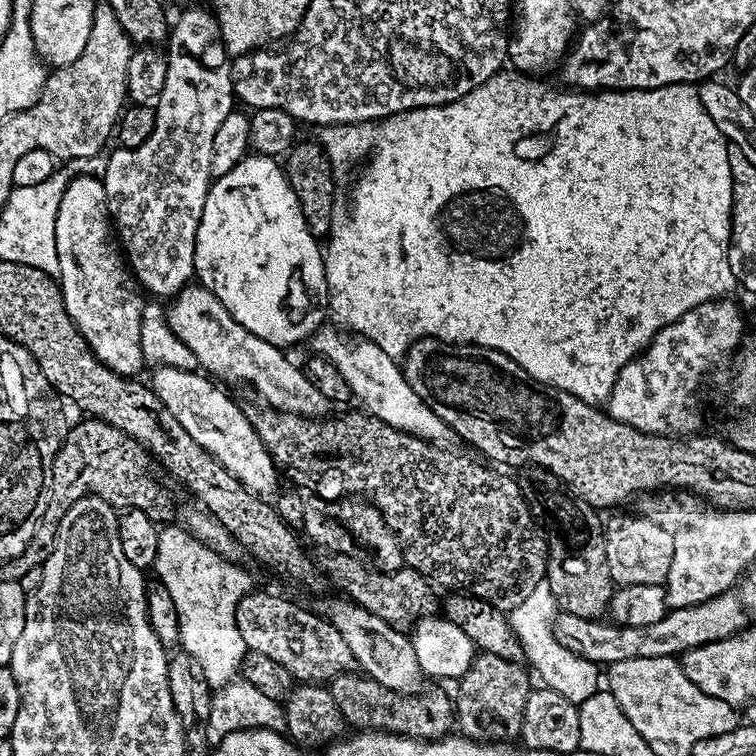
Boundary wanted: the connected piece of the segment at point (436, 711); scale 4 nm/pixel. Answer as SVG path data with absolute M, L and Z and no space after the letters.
M356 670L334 677L330 681L330 687L334 702L338 702L338 710L344 716L345 725L360 730L383 730L396 734L401 731L400 724L404 724L403 735L425 742L443 738L453 731L454 700L440 688L428 686L414 696L396 693Z

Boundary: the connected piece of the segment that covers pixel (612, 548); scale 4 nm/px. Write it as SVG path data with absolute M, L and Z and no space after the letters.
M639 514L607 517L604 525L604 541L606 542L606 566L610 566L613 585L663 585L667 581L676 541L671 527L658 524Z

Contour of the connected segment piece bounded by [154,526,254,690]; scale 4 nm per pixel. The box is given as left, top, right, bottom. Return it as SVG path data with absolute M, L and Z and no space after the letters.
M165 527L160 532L154 572L160 575L157 576L159 583L164 584L166 590L170 590L170 598L174 598L176 617L180 623L179 643L197 660L198 666L202 666L206 682L215 690L237 679L241 671L246 647L236 625L235 612L242 598L253 591L254 584L248 577L247 570L231 564L232 560L227 555L220 555L203 541L196 540L183 527L180 527L181 529L172 527Z

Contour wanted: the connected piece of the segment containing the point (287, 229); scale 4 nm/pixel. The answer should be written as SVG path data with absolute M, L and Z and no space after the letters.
M249 154L230 174L215 177L208 187L194 246L194 276L250 334L270 342L275 348L288 350L291 344L308 335L309 339L326 320L322 305L329 290L324 280L322 248L316 244L319 244L317 237L306 226L306 218L302 218L298 198L294 198L294 190L290 190L283 167L271 156Z

